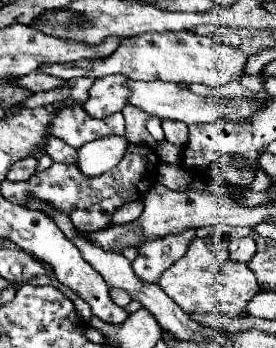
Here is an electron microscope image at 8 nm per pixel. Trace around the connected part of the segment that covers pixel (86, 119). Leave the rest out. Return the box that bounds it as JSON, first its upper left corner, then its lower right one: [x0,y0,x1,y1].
[51,106,125,148]

